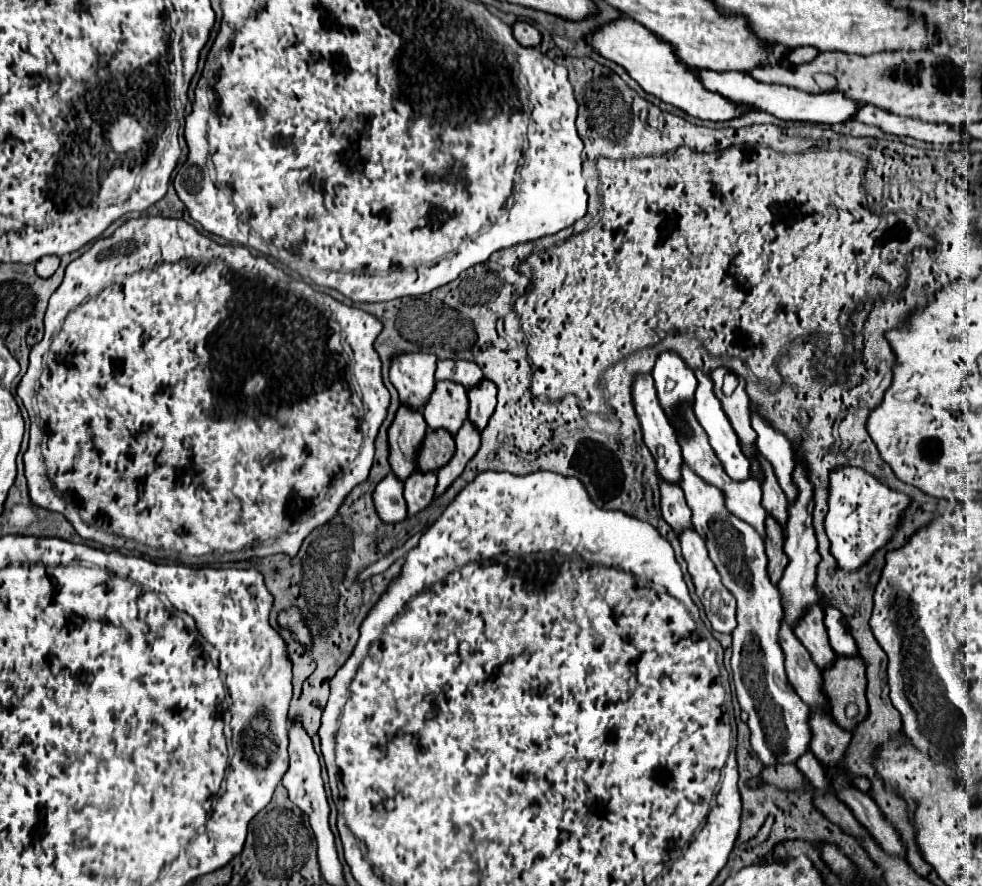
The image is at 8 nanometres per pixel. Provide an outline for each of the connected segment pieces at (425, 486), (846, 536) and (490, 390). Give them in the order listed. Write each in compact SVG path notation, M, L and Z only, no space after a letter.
M416 472L404 482L404 498L406 498L406 506L408 506L408 516L418 514L432 502L434 488L436 488L434 472L428 472L428 474Z
M846 466L834 470L830 474L828 514L824 526L832 542L830 550L838 566L844 570L856 570L866 564L868 558L892 538L894 526L898 524L898 516L908 504L910 498L906 494L890 490L860 468Z
M482 380L478 388L472 388L468 392L470 398L470 410L468 410L468 420L478 428L484 430L488 424L488 418L492 416L496 408L496 386L488 380Z

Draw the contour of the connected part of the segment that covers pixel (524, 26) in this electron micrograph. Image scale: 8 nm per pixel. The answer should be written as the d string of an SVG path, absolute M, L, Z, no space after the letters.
M516 22L512 26L512 30L514 30L514 38L518 44L522 44L522 46L538 46L540 44L540 32L532 24Z

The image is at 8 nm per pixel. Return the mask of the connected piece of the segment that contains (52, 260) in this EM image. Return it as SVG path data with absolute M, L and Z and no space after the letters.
M44 256L44 258L40 258L36 262L36 274L42 276L42 278L50 278L56 272L58 264L60 264L60 258L56 258L56 256Z

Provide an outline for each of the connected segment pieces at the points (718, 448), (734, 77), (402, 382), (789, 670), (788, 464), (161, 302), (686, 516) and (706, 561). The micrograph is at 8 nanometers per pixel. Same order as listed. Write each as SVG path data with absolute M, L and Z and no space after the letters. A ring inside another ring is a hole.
M696 372L696 378L698 378L698 388L696 388L696 400L694 400L694 416L696 420L700 422L700 426L706 430L708 438L710 438L710 446L714 448L718 460L722 462L726 474L734 480L746 480L750 476L750 460L742 454L742 448L740 448L740 442L738 442L738 436L734 434L734 428L730 426L730 420L726 418L724 410L722 410L722 404L720 400L714 396L714 390L712 390L712 380L710 376L702 374L702 372Z
M696 70L698 78L702 78L702 84L708 90L714 90L722 94L724 98L730 98L732 102L744 102L746 106L752 106L756 110L768 112L780 120L794 120L794 122L814 122L814 124L838 124L850 120L856 110L860 108L854 100L846 98L840 92L824 92L824 94L808 94L790 86L780 86L780 84L764 84L748 74L742 72L714 72L714 70Z
M402 354L392 362L390 382L400 394L400 402L410 410L422 410L434 390L434 354Z
M786 622L780 626L780 646L786 654L786 674L796 694L808 706L826 706L826 714L830 714L828 702L822 698L822 670L816 668L808 650L800 644Z
M752 408L752 428L758 434L756 446L758 446L760 454L772 464L778 484L782 486L788 502L794 502L794 498L798 496L798 488L794 486L794 478L792 478L792 470L796 466L792 444L780 432L772 430L764 422L764 418L754 412L754 408Z
M164 216L130 218L112 236L98 238L90 250L66 268L62 284L48 302L44 338L32 348L28 372L16 388L32 422L30 446L24 454L30 502L38 508L60 512L86 540L116 550L136 548L136 552L144 552L142 556L148 558L206 564L240 562L272 554L296 556L304 538L314 528L332 520L350 490L368 478L374 440L390 406L390 394L382 380L382 362L374 350L380 332L382 322L376 316L346 306L322 290L314 290L308 282L288 276L264 256L254 256L246 248L230 244L222 246L184 220ZM236 298L238 304L244 302L244 318L238 318L238 324L220 324L230 316ZM298 502L302 502L304 510L298 510Z
M660 480L660 492L662 492L662 500L660 500L662 516L672 526L672 530L678 534L678 530L686 530L686 526L692 526L690 508L686 506L682 488Z
M686 530L686 532L680 534L680 544L682 544L682 556L688 562L688 572L692 576L692 582L694 582L694 588L696 588L696 596L700 596L712 628L716 632L730 634L734 630L734 626L736 626L736 602L734 602L734 596L720 582L720 574L718 574L714 562L710 560L710 556L708 556L704 540L694 530Z

